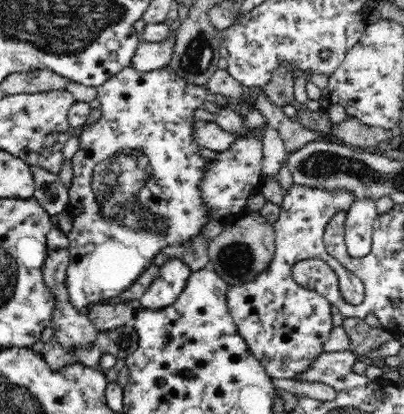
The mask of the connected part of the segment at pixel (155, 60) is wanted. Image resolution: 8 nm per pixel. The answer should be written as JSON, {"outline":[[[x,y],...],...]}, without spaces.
{"outline":[[[175,30],[170,31],[168,38],[160,42],[140,42],[133,57],[131,67],[135,71],[147,73],[164,69],[170,65],[175,45]]]}

